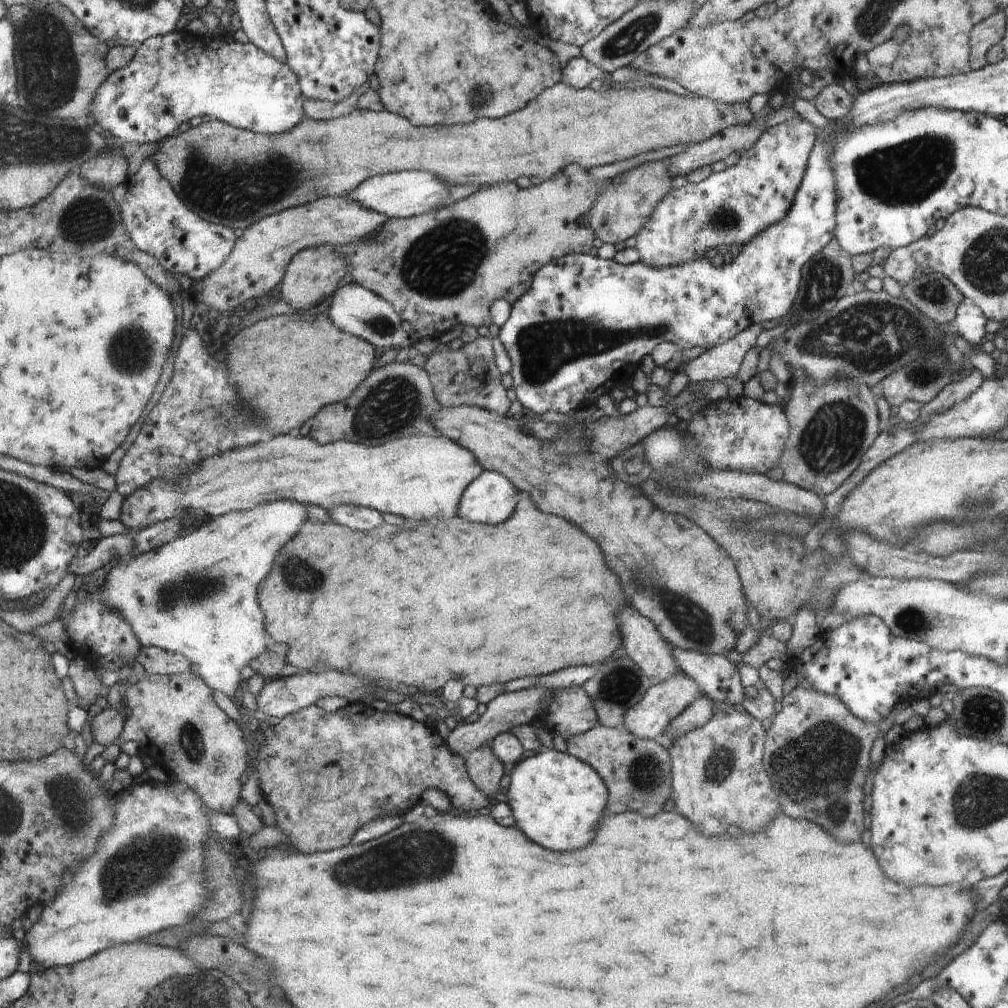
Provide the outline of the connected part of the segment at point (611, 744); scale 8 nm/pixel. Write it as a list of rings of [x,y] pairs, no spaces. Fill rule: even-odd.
[[[599,724],[591,732],[570,737],[567,744],[567,754],[581,762],[589,763],[603,776],[610,792],[609,805],[605,812],[624,812],[628,808],[634,808],[634,811],[638,811],[642,804],[652,804],[652,802],[664,804],[664,802],[668,802],[668,798],[670,798],[670,752],[660,746],[658,741],[636,738],[624,727],[614,728]]]

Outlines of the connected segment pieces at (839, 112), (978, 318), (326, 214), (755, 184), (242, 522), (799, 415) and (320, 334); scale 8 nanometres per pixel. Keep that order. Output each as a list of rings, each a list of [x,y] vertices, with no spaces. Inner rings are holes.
[[[828,84],[812,102],[818,112],[828,120],[847,117],[855,105],[855,98],[843,88],[842,84]]]
[[[964,299],[957,309],[953,326],[966,342],[976,348],[978,342],[982,340],[982,336],[986,334],[987,322],[988,319],[983,316],[978,306],[974,302]]]
[[[349,195],[323,197],[307,205],[270,215],[250,226],[240,241],[236,242],[232,257],[228,258],[226,264],[220,266],[220,270],[212,272],[207,278],[194,282],[192,291],[198,302],[222,313],[233,312],[242,302],[274,290],[276,284],[285,278],[284,270],[290,267],[290,258],[296,252],[302,253],[304,246],[306,249],[318,246],[334,249],[337,245],[342,247],[344,244],[370,240],[384,229],[387,218],[384,214],[360,206]],[[288,244],[290,244],[290,256],[288,256]]]
[[[792,118],[777,126],[766,128],[755,146],[741,152],[736,166],[712,173],[698,184],[688,183],[682,188],[672,190],[656,206],[654,213],[648,218],[647,225],[636,234],[635,248],[639,253],[640,262],[652,268],[684,266],[688,262],[704,259],[708,248],[732,244],[747,245],[753,238],[762,234],[763,230],[783,221],[791,211],[795,196],[802,186],[817,140],[818,129],[813,124],[805,119]]]
[[[274,500],[244,512],[211,518],[192,534],[182,536],[142,556],[122,559],[106,579],[106,598],[135,627],[143,646],[156,646],[190,658],[195,671],[212,688],[235,702],[244,688],[241,668],[269,649],[266,614],[256,602],[256,590],[274,568],[276,557],[308,521],[308,506],[300,502]]]
[[[806,370],[795,374],[791,387],[790,400],[784,407],[790,424],[790,437],[782,457],[778,461],[778,466],[784,472],[782,481],[802,489],[812,490],[821,497],[822,494],[829,495],[860,466],[862,456],[867,454],[882,432],[882,428],[879,426],[881,421],[878,417],[876,400],[871,388],[866,384],[858,384],[858,382],[846,380],[846,378],[832,378],[831,381],[824,382],[824,386],[819,386],[819,383],[810,374],[806,374]]]
[[[323,307],[304,314],[264,318],[254,326],[240,330],[228,345],[227,362],[232,370],[232,382],[239,387],[240,398],[248,398],[248,402],[252,402],[252,406],[264,414],[264,424],[268,426],[268,432],[274,435],[284,435],[294,428],[301,428],[310,418],[310,400],[316,402],[316,410],[326,404],[346,400],[370,376],[374,364],[374,346],[339,330]]]

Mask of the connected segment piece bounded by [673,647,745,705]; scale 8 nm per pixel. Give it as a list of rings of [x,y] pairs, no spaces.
[[[674,648],[680,670],[702,688],[704,695],[716,704],[738,705],[744,700],[745,688],[741,684],[739,670],[725,656],[700,654],[682,648]]]

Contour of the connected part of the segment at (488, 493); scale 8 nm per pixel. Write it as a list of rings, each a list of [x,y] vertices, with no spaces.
[[[484,470],[460,496],[456,514],[474,522],[500,524],[512,516],[521,496],[510,479]]]

